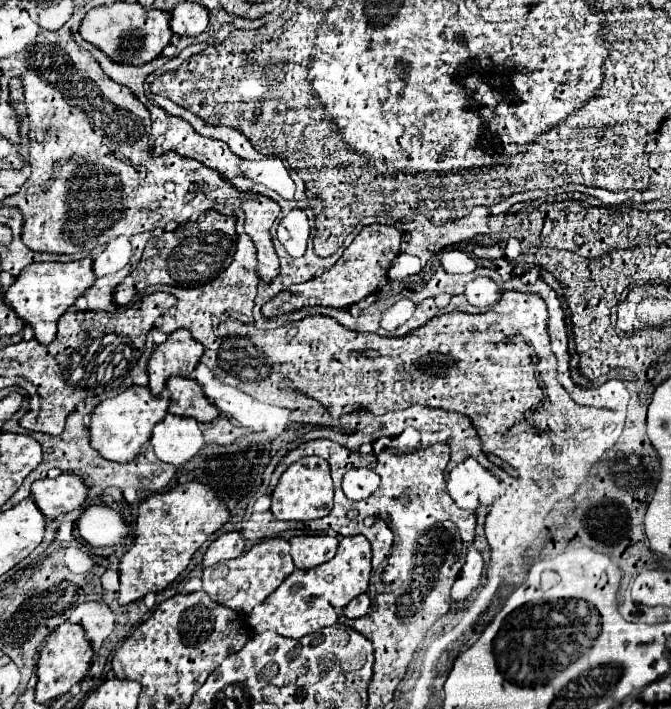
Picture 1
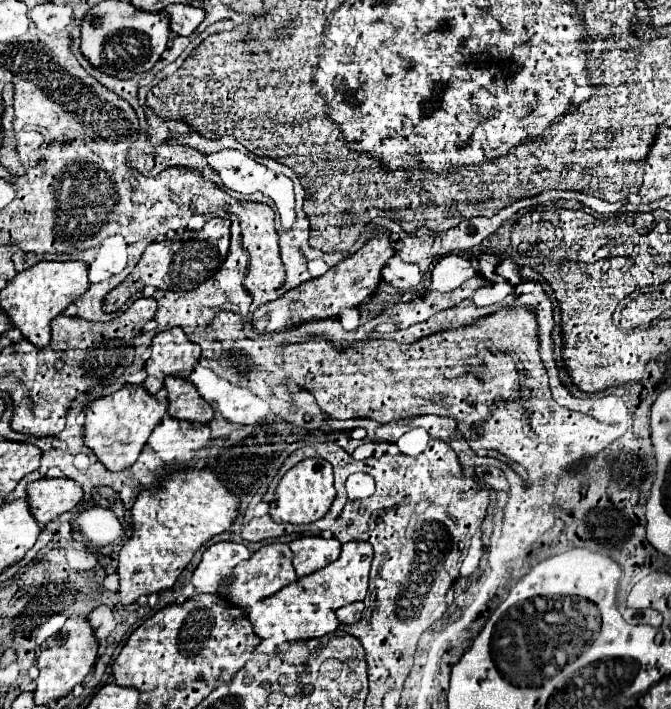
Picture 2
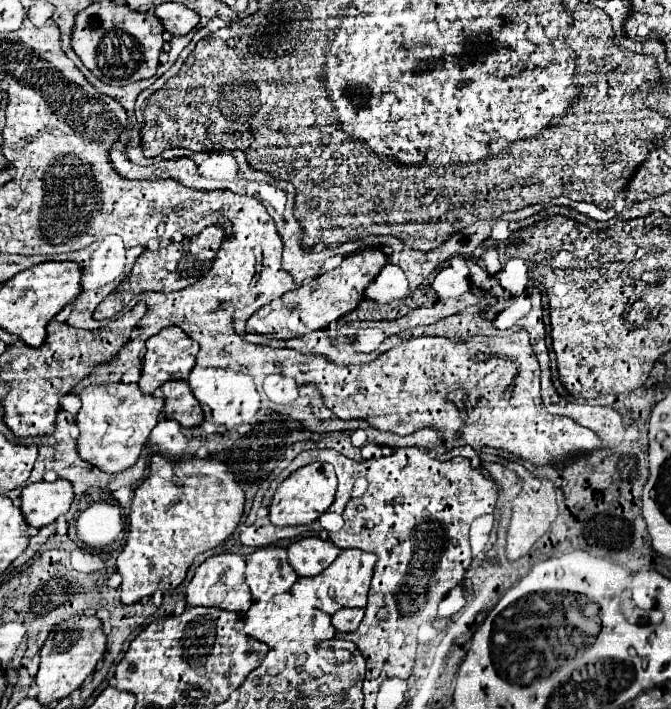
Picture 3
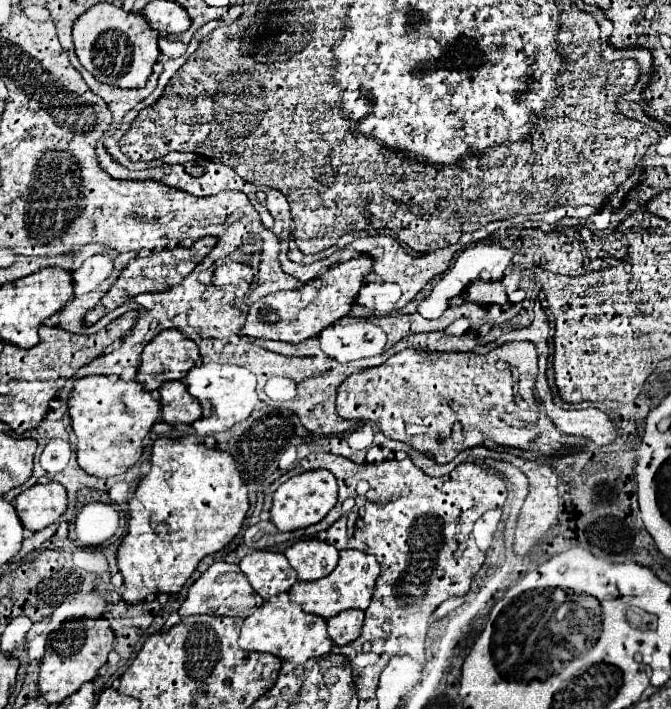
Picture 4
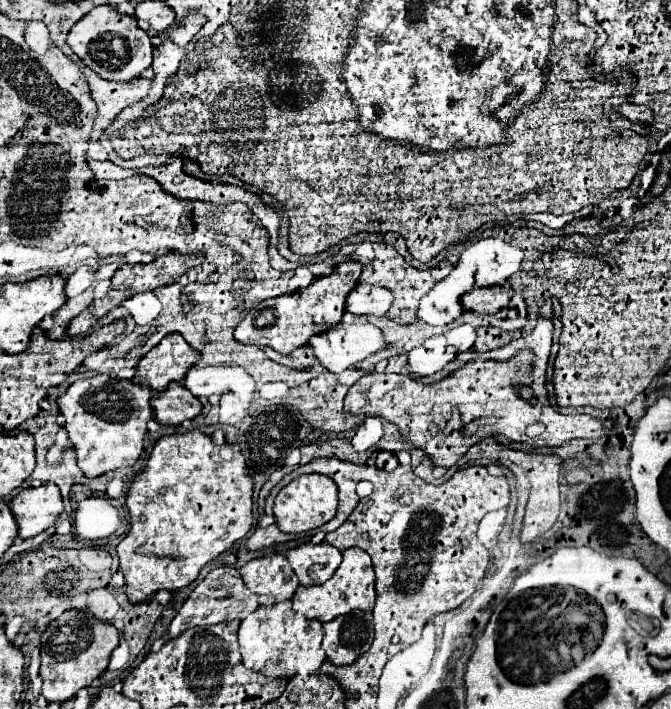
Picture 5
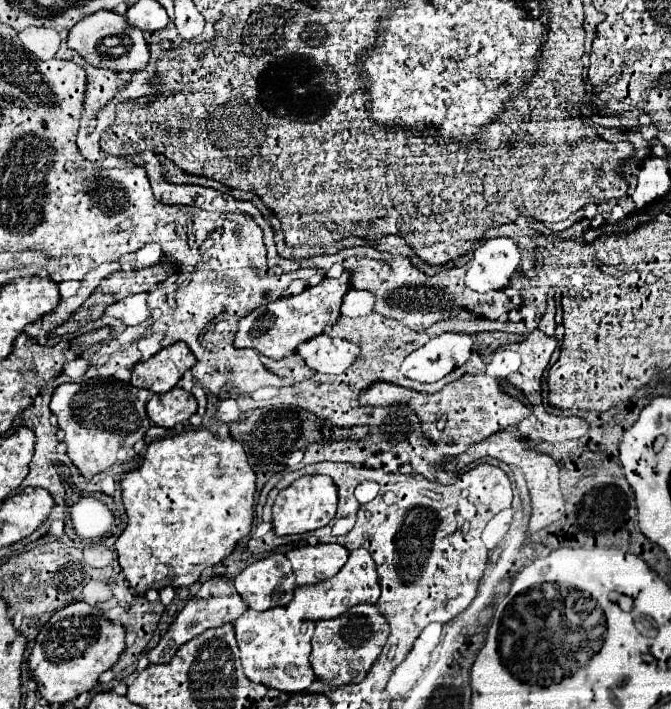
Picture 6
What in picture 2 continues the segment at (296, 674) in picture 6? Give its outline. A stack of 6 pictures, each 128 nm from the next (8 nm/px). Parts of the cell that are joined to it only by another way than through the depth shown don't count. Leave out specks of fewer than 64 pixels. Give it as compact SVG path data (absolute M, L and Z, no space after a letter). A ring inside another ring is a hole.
M298 580L282 588L274 596L268 596L266 600L258 602L250 610L246 610L246 618L250 620L254 632L258 634L261 641L270 638L275 644L282 644L288 640L320 638L336 631L339 625L335 610L312 604L310 600L306 600L304 588L300 586Z

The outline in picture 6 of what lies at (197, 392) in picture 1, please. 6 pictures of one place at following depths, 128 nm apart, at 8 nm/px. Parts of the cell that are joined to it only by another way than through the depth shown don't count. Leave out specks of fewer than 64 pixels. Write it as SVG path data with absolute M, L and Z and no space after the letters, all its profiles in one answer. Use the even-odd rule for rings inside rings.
M174 386L170 392L154 394L152 400L146 404L146 408L148 408L150 420L156 426L174 428L176 424L182 424L192 414L196 414L198 404L190 392Z

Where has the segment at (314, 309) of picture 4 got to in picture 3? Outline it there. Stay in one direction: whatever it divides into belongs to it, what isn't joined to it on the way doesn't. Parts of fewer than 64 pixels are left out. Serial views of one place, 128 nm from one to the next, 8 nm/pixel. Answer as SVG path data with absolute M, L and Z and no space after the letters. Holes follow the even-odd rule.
M378 246L346 256L338 268L312 278L308 284L302 284L296 290L286 292L284 296L256 310L246 322L246 332L270 334L274 338L286 340L286 338L304 336L312 330L326 328L330 322L352 312L364 300L364 292L368 284L378 276L378 272L384 268L386 262L388 262L388 256Z

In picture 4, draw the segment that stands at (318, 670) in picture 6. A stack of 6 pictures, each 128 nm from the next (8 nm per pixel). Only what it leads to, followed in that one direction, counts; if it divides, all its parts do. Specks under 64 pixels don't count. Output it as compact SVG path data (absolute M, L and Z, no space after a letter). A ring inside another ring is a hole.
M360 610L340 612L338 616L332 616L332 620L328 620L328 636L334 644L350 644L352 640L356 640L356 636L360 636L362 620L364 612Z

